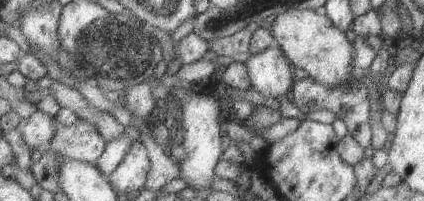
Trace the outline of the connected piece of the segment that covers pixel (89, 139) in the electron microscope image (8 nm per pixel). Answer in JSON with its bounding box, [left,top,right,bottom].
[50,119,107,164]

